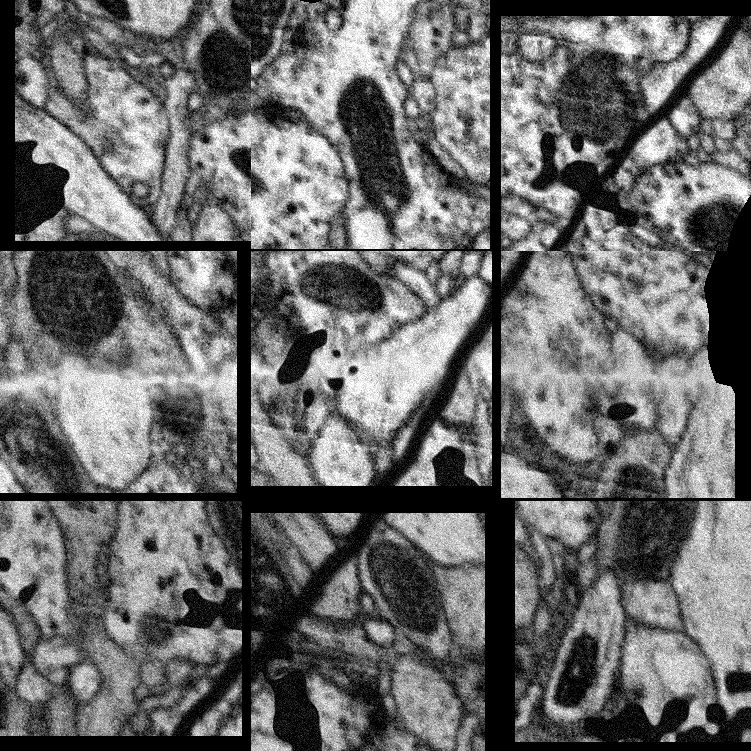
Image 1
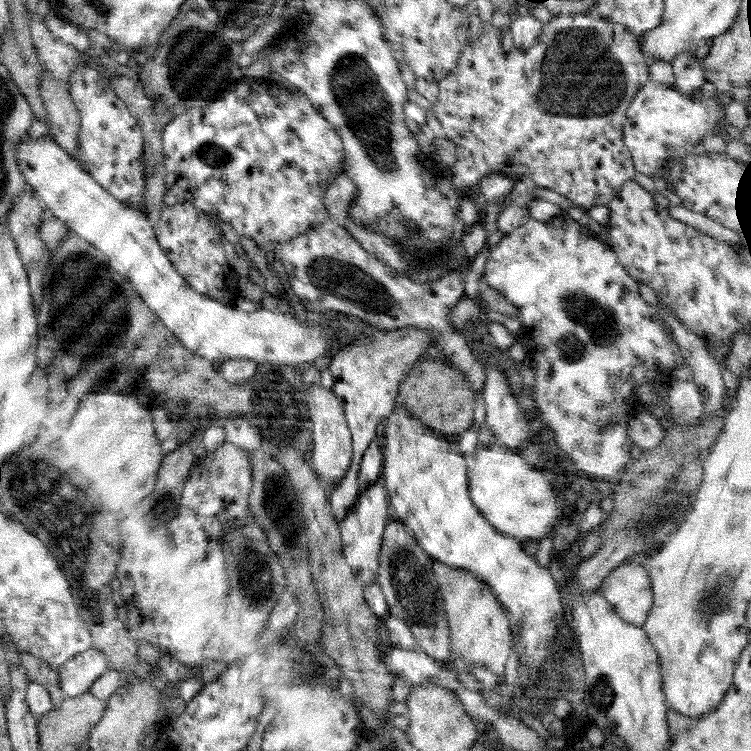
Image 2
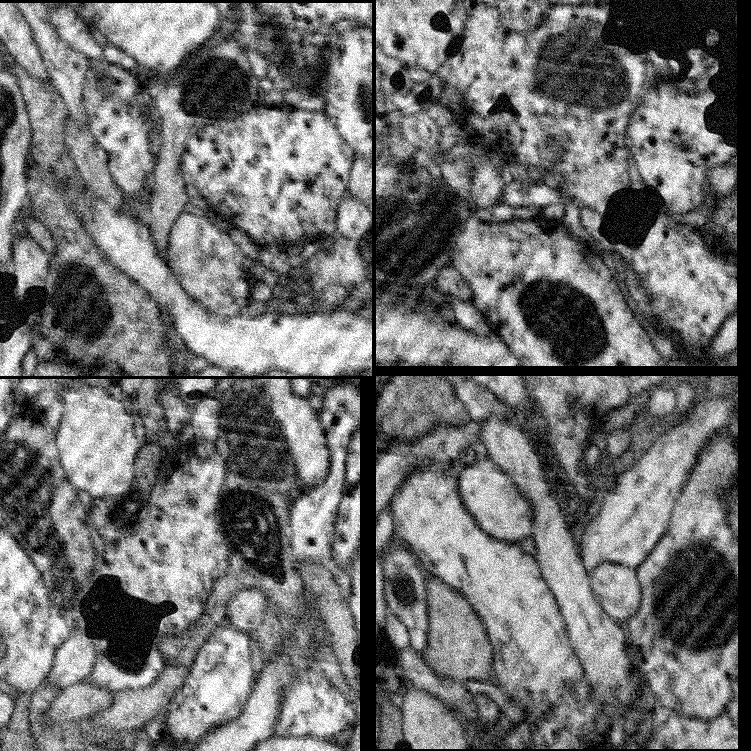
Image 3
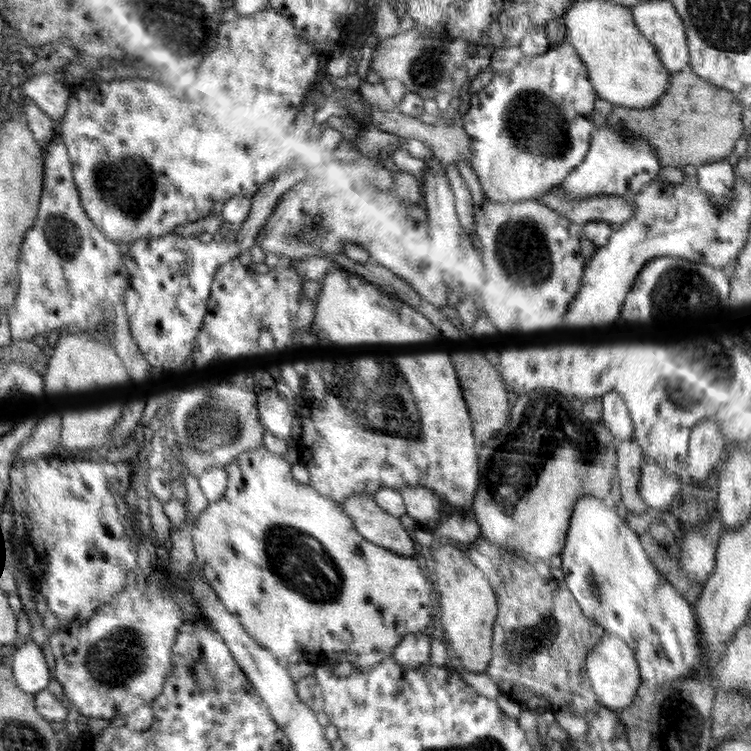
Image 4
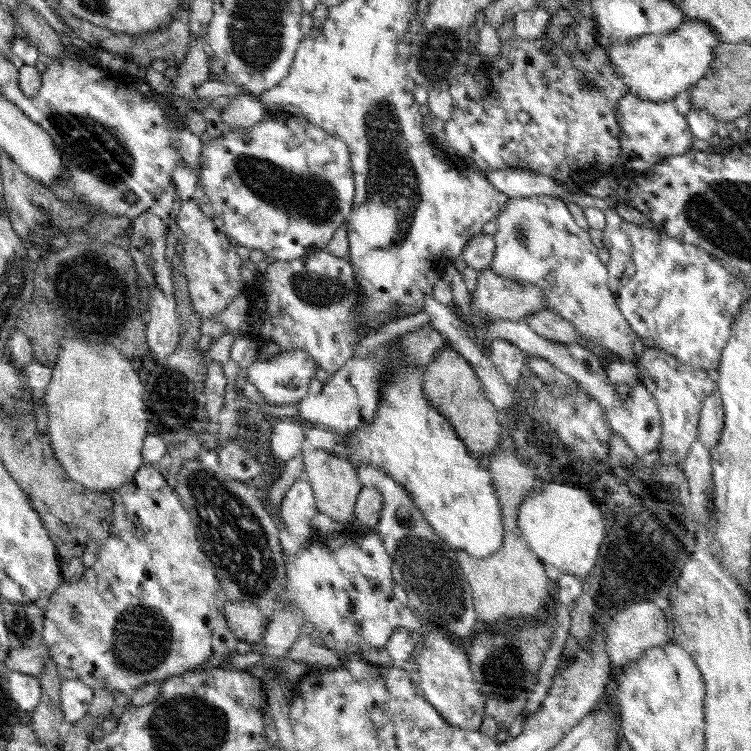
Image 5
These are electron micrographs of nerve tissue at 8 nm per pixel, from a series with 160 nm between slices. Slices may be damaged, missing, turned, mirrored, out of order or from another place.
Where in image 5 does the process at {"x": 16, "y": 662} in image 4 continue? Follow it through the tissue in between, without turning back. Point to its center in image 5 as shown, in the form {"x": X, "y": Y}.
{"x": 25, "y": 689}

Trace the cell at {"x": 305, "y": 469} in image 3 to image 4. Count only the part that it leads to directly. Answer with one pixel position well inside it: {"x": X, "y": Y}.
{"x": 378, "y": 526}

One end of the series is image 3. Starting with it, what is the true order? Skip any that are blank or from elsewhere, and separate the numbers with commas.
3, 2, 1, 5, 4

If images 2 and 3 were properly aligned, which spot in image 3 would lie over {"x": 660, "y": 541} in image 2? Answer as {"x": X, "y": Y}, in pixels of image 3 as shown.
{"x": 641, "y": 548}

